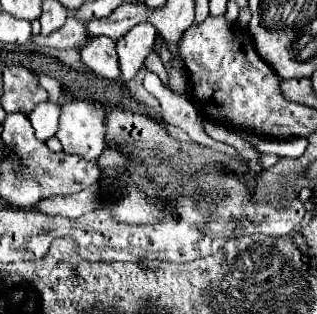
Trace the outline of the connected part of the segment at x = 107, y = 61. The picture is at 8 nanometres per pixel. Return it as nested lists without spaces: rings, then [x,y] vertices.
[[[92,37],[80,49],[80,57],[82,63],[96,75],[112,81],[120,79],[120,65],[116,61],[116,41],[108,37]]]

